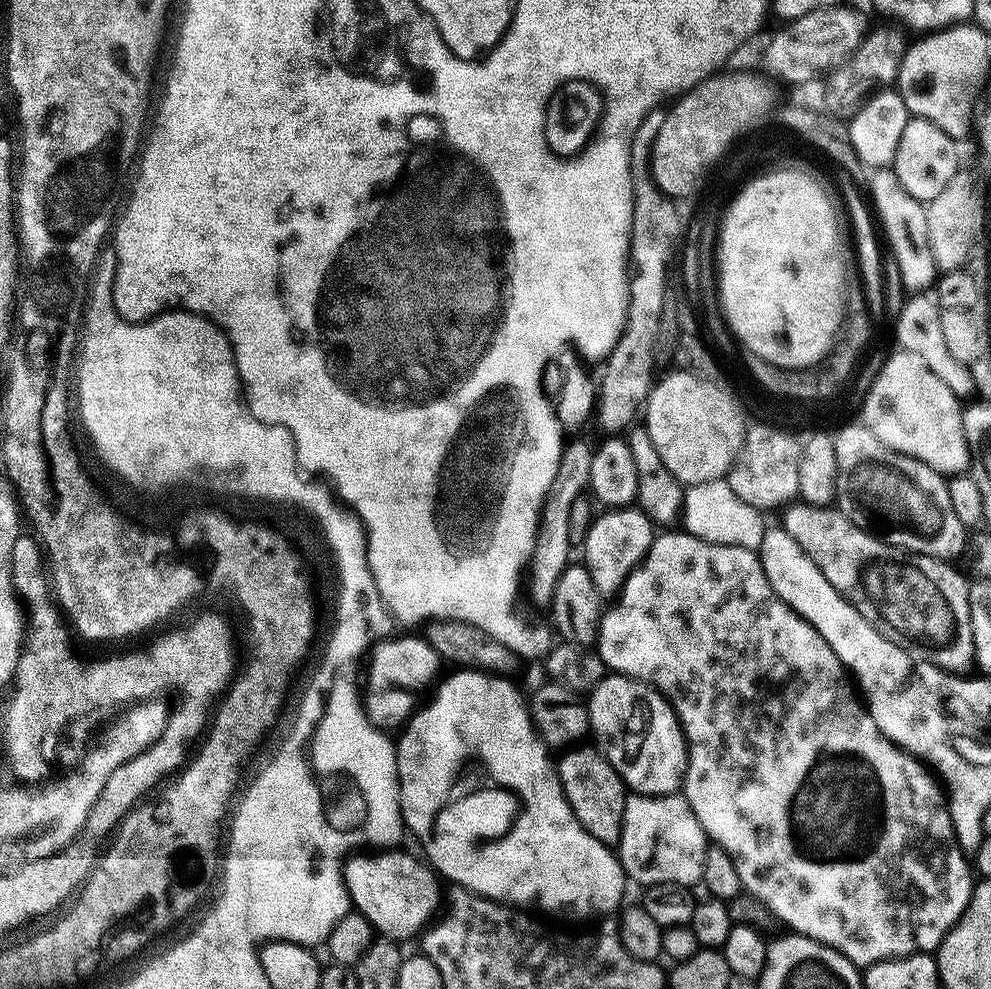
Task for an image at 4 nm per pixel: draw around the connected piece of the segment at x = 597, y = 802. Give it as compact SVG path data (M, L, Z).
M580 750L565 751L563 755L561 755L564 757L558 760L558 775L566 802L574 814L574 818L578 818L578 822L586 831L594 838L598 838L598 842L602 842L609 846L619 845L620 836L623 834L624 811L627 808L627 802L630 795L629 789L626 787L624 779L614 770L614 766L610 766L610 762L605 760L604 757L600 755L599 751L576 751Z

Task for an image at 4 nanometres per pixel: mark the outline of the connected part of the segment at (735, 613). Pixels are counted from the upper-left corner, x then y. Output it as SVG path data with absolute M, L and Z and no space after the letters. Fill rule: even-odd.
M670 530L670 531L667 531L667 532L670 532L670 533L668 533L668 534L667 534L667 535L666 535L666 536L660 536L660 535L657 535L657 536L656 536L656 537L655 537L655 539L653 539L653 541L652 541L652 545L651 545L651 546L650 546L650 547L649 547L649 548L648 548L648 555L647 555L647 556L645 556L645 558L644 558L644 561L643 561L643 562L641 562L641 564L640 564L640 566L639 566L639 567L638 567L638 568L636 568L636 569L635 569L635 571L633 571L633 572L632 572L632 574L631 574L631 576L629 576L629 577L628 577L628 581L627 581L627 583L625 583L625 584L624 584L624 586L623 586L623 589L622 589L622 595L621 595L621 596L620 596L620 597L619 597L619 600L620 600L620 599L621 599L621 600L620 600L620 605L618 605L618 606L617 606L617 608L612 608L612 609L610 609L610 610L609 610L609 612L608 612L608 609L607 609L607 611L605 611L605 612L604 612L604 613L603 613L603 616L602 616L602 619L601 619L601 621L600 621L600 634L599 634L599 637L598 637L598 651L599 651L599 654L600 654L600 656L601 656L601 658L602 658L602 659L603 659L603 660L604 660L604 667L605 667L605 669L608 669L608 670L611 670L611 671L612 671L612 672L613 672L613 673L616 673L616 674L623 674L623 675L626 675L626 676L631 676L631 677L632 677L632 679L634 679L634 680L643 680L643 681L647 681L647 683L649 683L649 684L651 684L651 685L652 685L652 687L653 687L653 688L655 688L655 689L656 689L656 691L657 691L657 692L659 692L659 693L660 693L660 695L661 695L661 696L663 696L663 697L664 697L664 699L665 699L665 700L667 700L667 701L668 701L668 703L669 703L669 704L671 704L671 705L672 705L672 709L674 709L674 710L675 710L675 712L676 712L676 717L678 717L678 719L679 719L679 720L680 720L680 729L682 729L682 731L683 731L683 732L684 732L684 739L685 739L685 740L687 740L687 742L688 742L688 768L687 768L687 770L686 770L686 771L684 771L684 782L683 782L683 785L682 785L682 795L683 795L683 797L684 797L684 799L685 799L685 800L687 800L687 801L688 801L688 805L690 805L690 807L692 807L692 809L693 809L693 810L694 810L694 814L695 814L695 815L696 815L696 817L697 817L697 818L698 818L698 822L699 822L699 823L700 823L700 825L701 825L701 826L702 826L702 830L703 830L703 831L704 831L704 833L706 833L706 835L708 835L708 836L709 836L709 838L710 838L710 840L711 840L711 843L712 843L712 844L713 844L713 845L715 845L715 847L717 847L717 848L723 848L723 849L724 849L724 851L725 851L725 852L728 852L728 853L729 853L729 854L731 854L731 855L732 855L732 861L733 861L733 862L734 862L734 866L735 866L735 867L736 867L736 869L737 869L737 870L738 870L738 878L739 878L739 879L740 879L740 882L741 882L741 885L742 885L742 888L743 888L743 891L744 891L744 892L745 892L745 893L747 893L747 892L749 892L749 894L748 894L748 893L747 893L747 895L748 895L748 896L749 896L749 897L752 897L752 898L755 898L755 899L756 899L756 900L757 900L757 901L759 901L759 903L761 903L761 904L763 904L763 905L764 905L764 907L766 907L766 908L768 908L768 909L770 909L770 911L771 911L771 912L772 912L772 914L773 914L773 916L775 916L775 917L776 917L776 919L777 919L777 921L779 921L779 923L780 923L780 924L781 924L781 925L783 925L783 924L789 924L789 926L790 926L790 927L792 927L792 928L789 928L789 929L791 929L791 931L792 931L792 932L793 932L793 933L796 933L796 934L799 934L799 935L801 935L801 936L808 936L808 937L810 937L810 938L811 938L811 940L817 940L817 941L818 941L818 943L819 943L819 944L827 944L827 945L828 945L828 947L830 947L830 948L835 948L835 949L836 949L836 951L838 951L838 952L841 952L841 954L843 954L843 956L845 956L845 957L846 957L846 958L847 958L847 959L848 959L848 960L850 960L850 961L852 961L852 963L853 963L853 964L855 964L855 965L857 965L857 966L867 966L867 965L869 965L869 964L877 964L877 963L878 963L878 962L879 962L879 961L880 961L880 960L890 960L890 959L893 959L893 958L895 958L895 957L898 957L898 956L910 956L910 955L913 955L913 954L932 954L932 953L935 953L935 951L936 951L936 949L937 949L937 948L939 948L939 947L940 947L940 944L941 944L941 943L942 943L942 942L943 942L943 940L944 940L944 936L945 936L945 935L946 935L946 934L947 934L947 932L948 932L948 929L949 929L949 928L953 928L953 927L954 927L954 926L955 926L955 924L956 924L956 922L957 922L957 920L959 920L959 919L960 919L960 916L961 916L961 914L962 914L962 913L963 913L963 912L964 912L964 911L965 911L965 910L966 910L966 906L967 906L967 905L968 905L968 899L969 899L969 898L970 898L970 897L971 897L971 896L972 896L972 890L973 890L973 887L974 887L974 879L973 879L973 880L972 880L972 876L973 876L973 877L974 877L974 872L973 872L973 869L972 869L972 868L971 868L971 867L970 867L970 860L969 860L969 857L968 857L968 856L967 856L967 855L966 855L966 853L965 853L965 851L964 851L964 849L963 849L963 848L961 848L961 846L960 846L960 844L959 844L959 842L958 842L958 841L956 841L956 835L955 835L955 834L954 834L954 826L953 826L953 825L952 825L952 819L951 819L951 818L950 818L950 814L949 814L949 813L948 813L948 805L947 805L947 803L946 803L946 796L945 796L945 793L944 793L944 792L943 792L943 791L942 791L942 788L941 788L941 785L940 785L940 784L939 784L939 783L938 783L938 780L937 780L937 777L936 777L936 776L935 776L935 775L933 775L933 773L932 773L932 772L931 772L931 771L929 771L929 769L928 769L928 768L927 768L927 767L925 767L925 765L924 765L924 764L923 764L923 763L921 763L921 761L919 761L919 760L917 760L917 759L916 759L916 757L914 757L914 756L910 756L910 755L908 755L908 753L907 753L907 752L904 752L904 751L903 751L903 750L902 750L902 749L901 749L901 748L898 748L898 747L896 747L896 745L894 745L894 744L891 744L891 743L890 743L890 742L889 742L889 740L887 740L887 738L885 738L885 736L884 736L884 735L883 735L883 734L882 734L882 733L880 733L880 731L879 731L879 730L878 730L878 726L877 726L877 725L876 725L876 723L875 723L875 722L874 722L874 718L873 718L873 717L872 717L872 716L871 716L871 715L870 715L870 714L869 714L869 712L868 712L868 710L867 710L867 707L865 707L865 705L864 705L864 704L863 704L863 703L862 703L862 700L861 700L861 697L860 697L860 696L859 696L859 695L858 695L858 692L857 692L857 689L856 689L856 688L855 688L855 687L854 687L854 684L853 684L853 681L852 681L852 680L851 680L851 679L850 679L850 676L849 676L849 673L848 673L848 672L847 672L847 671L846 671L846 669L845 669L845 666L844 666L844 663L842 663L842 662L841 662L841 660L840 660L840 659L839 659L839 658L838 658L838 654L834 654L834 650L833 650L833 649L832 649L832 647L830 647L830 645L829 645L829 644L828 644L828 643L827 643L827 642L826 642L826 638L822 638L822 634L820 634L820 633L819 633L819 632L818 632L818 630L817 630L817 629L816 629L816 627L815 627L815 626L813 626L813 625L812 625L812 624L811 624L811 623L810 623L810 621L809 621L809 620L804 620L804 619L803 619L803 617L801 617L801 616L800 616L800 615L799 615L799 613L797 613L797 612L796 612L796 611L795 611L795 609L793 609L793 608L792 608L792 607L791 607L791 605L789 605L789 604L787 604L787 603L785 603L785 602L784 602L784 600L782 600L782 599L781 599L781 598L780 598L780 597L779 597L779 596L777 596L777 595L776 595L776 593L775 593L775 592L773 592L773 591L772 591L772 586L771 586L771 584L770 584L770 582L769 582L769 581L768 581L768 579L767 579L767 578L766 578L766 574L765 574L765 573L764 573L764 567L763 567L763 566L762 566L762 562L761 562L761 561L760 561L760 557L759 557L759 555L757 555L757 553L756 553L756 552L755 552L755 551L752 551L752 550L750 550L750 549L746 549L746 548L743 548L743 547L742 547L742 546L736 546L736 545L735 545L735 544L734 544L734 545L720 545L720 544L715 544L715 543L714 543L714 542L710 542L710 541L704 541L704 540L700 540L700 539L699 539L699 538L698 538L698 537L696 537L696 536L691 536L691 535L689 535L689 534L688 534L688 532L687 532L687 531L684 531L684 530L680 530L680 532L672 532L672 531L676 531L676 530Z

